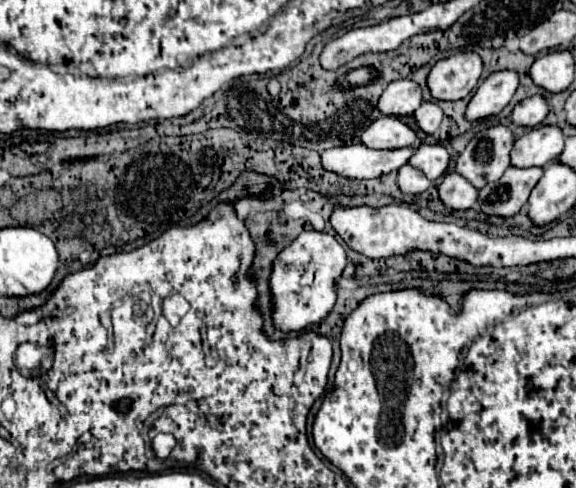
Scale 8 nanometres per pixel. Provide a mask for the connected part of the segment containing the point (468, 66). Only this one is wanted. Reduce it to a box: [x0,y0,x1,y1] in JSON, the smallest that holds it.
[427,53,483,101]

